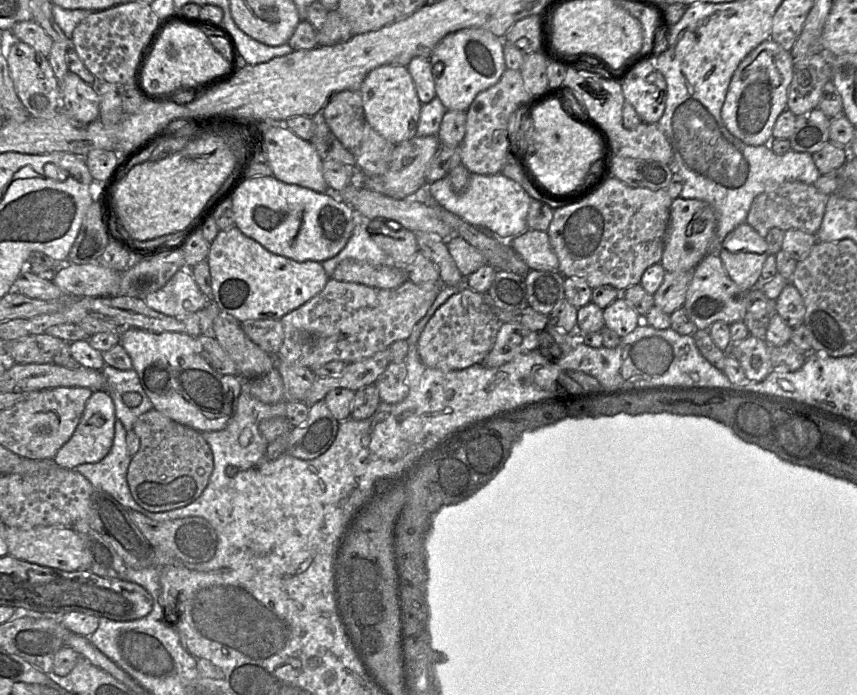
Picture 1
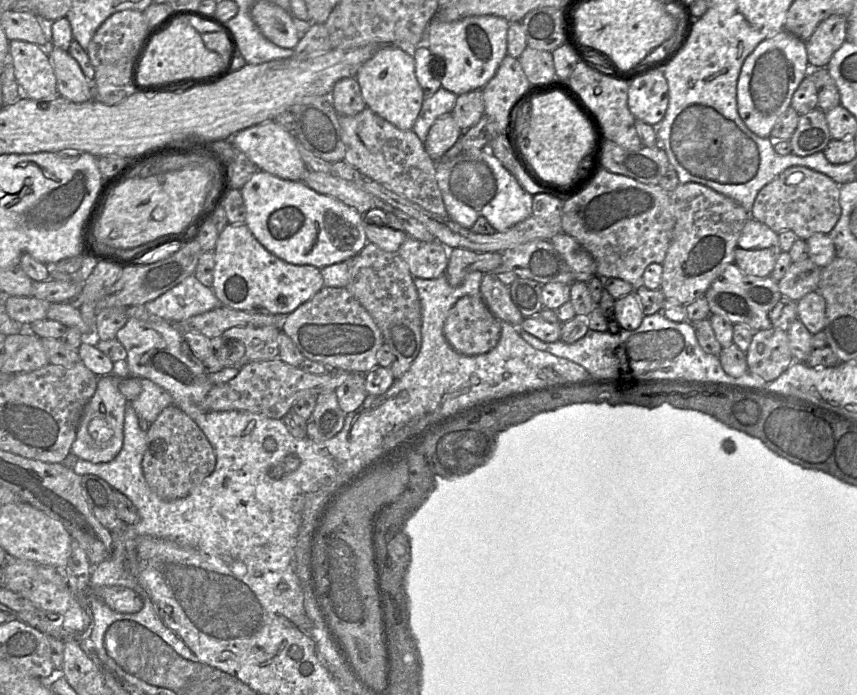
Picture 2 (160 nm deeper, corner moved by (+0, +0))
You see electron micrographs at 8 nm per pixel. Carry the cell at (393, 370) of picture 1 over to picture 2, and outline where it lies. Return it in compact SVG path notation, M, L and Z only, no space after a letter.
M371 242L353 258L346 289L367 310L379 327L384 343L394 355L390 369L400 378L417 357L422 342L421 305L416 286L406 262L398 253L386 252Z

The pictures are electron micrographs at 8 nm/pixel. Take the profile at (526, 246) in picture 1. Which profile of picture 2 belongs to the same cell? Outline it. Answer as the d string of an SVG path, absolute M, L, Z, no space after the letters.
M560 232L553 236L550 241L569 266L573 282L587 283L596 277L596 264L592 255L576 239Z

